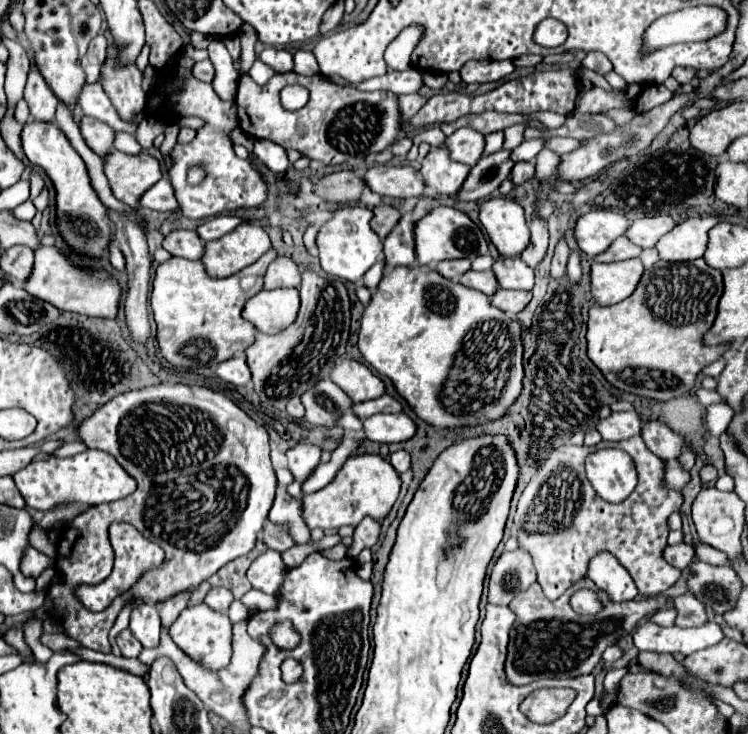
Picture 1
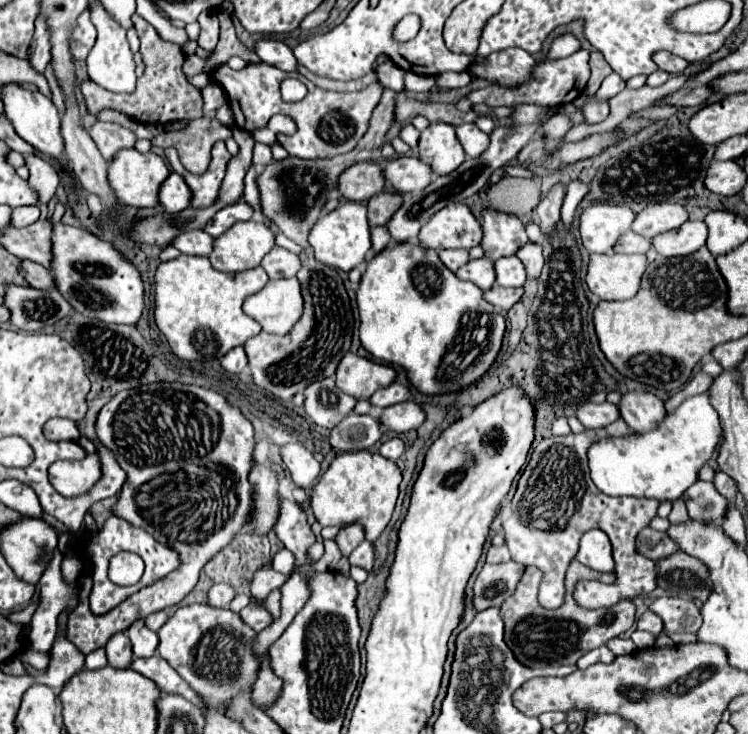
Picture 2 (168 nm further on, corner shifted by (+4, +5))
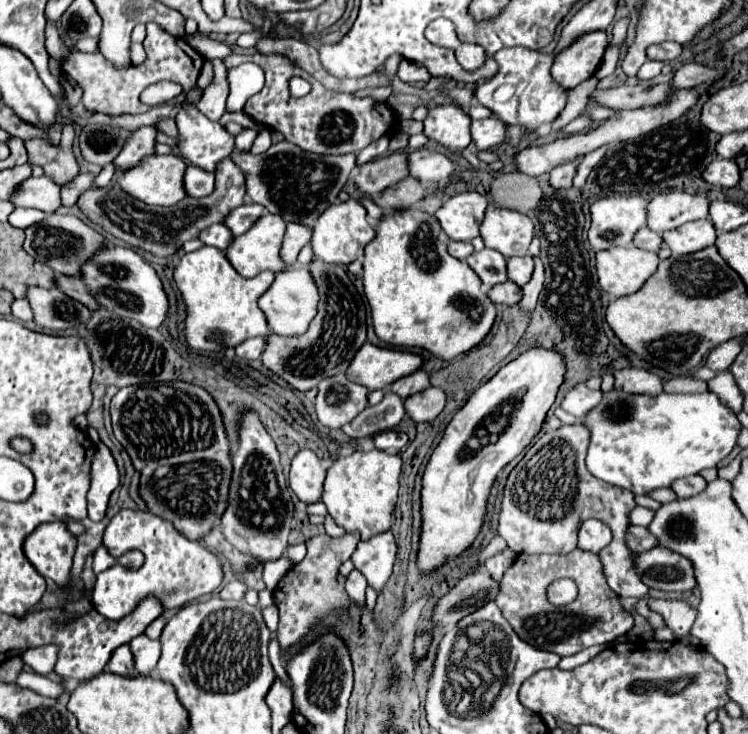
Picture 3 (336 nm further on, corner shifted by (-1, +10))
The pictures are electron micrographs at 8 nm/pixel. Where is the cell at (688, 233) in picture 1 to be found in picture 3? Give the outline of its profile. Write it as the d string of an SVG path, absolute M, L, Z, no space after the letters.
M709 218L695 220L665 232L663 240L675 254L693 254L715 244L715 228Z

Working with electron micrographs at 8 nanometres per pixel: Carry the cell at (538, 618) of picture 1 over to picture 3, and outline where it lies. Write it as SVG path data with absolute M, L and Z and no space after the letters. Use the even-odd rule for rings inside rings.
M579 548L565 556L519 554L515 564L507 568L495 602L521 640L559 656L577 654L593 644L609 644L621 634L627 634L633 626L631 614L621 608L619 596L605 582L599 556ZM559 578L571 578L579 588L579 594L571 604L553 606L547 600L547 586Z

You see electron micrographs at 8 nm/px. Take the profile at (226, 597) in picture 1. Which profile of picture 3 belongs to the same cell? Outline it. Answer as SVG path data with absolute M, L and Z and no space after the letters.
M237 580L225 584L225 586L221 588L221 592L219 592L219 596L221 596L223 600L241 600L243 594L245 594L245 584L243 584L243 582L237 582Z

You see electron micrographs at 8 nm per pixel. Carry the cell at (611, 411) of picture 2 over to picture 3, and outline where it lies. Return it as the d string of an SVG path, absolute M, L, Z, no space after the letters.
M577 384L575 388L571 388L565 396L565 400L561 402L561 408L577 418L583 418L591 408L595 408L601 402L601 392L597 390L589 390L585 384Z

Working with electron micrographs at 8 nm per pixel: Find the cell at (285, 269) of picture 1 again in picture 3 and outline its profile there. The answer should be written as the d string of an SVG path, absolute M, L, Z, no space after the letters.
M291 222L287 224L287 232L283 238L283 246L281 246L281 258L287 260L289 266L295 266L297 254L305 244L309 244L311 234L313 230L303 224L291 224Z

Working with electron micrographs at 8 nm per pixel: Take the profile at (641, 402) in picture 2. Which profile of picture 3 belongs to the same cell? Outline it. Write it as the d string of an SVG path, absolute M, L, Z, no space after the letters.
M623 368L615 372L615 388L631 394L653 394L663 392L659 376L643 368Z

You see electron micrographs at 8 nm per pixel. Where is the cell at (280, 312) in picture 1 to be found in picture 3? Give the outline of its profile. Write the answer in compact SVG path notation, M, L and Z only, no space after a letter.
M295 266L275 274L275 282L259 298L259 308L263 310L271 332L279 336L301 336L303 332L307 332L309 322L315 318L317 302L319 302L319 290L315 288L315 280L311 272L307 268Z

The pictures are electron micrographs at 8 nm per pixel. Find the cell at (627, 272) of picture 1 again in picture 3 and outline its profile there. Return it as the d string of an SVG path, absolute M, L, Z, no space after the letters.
M611 248L597 252L599 286L613 298L639 290L657 270L659 256L639 248Z

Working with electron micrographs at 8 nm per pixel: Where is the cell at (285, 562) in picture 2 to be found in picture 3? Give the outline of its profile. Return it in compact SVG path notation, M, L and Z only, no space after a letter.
M283 556L275 562L267 562L265 570L263 570L263 582L265 582L267 590L273 590L279 584L279 580L287 574L287 570L291 570L291 566L293 566L293 562L287 556Z

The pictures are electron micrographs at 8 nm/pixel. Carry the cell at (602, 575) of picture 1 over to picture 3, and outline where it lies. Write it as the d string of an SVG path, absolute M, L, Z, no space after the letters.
M585 520L579 528L579 548L587 550L587 552L599 552L603 550L609 542L611 542L611 528L607 524L603 524L601 520Z

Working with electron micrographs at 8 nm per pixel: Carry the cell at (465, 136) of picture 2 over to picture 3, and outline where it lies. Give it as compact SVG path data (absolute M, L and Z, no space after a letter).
M485 118L485 120L473 120L471 122L471 136L477 144L477 150L489 150L505 140L507 124L499 118Z

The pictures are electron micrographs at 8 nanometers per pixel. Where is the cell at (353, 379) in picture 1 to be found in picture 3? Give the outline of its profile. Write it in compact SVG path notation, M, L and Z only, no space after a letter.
M365 342L355 354L347 370L347 378L351 382L367 386L369 390L383 390L395 380L409 376L411 372L421 368L421 364L423 356L419 354L393 348L379 348L371 342Z

